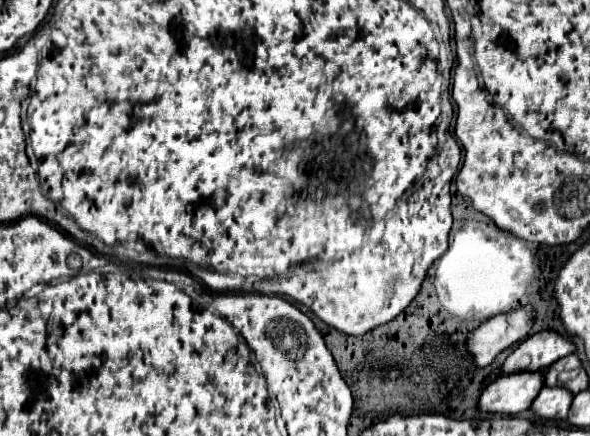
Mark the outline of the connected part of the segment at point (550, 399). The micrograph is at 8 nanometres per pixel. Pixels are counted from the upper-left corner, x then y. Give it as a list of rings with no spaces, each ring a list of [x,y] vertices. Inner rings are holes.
[[[545,386],[533,402],[533,412],[547,420],[565,420],[571,408],[573,394],[567,388],[549,388]]]

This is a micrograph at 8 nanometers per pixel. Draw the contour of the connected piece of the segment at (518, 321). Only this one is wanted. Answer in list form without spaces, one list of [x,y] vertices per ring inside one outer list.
[[[531,306],[517,308],[483,322],[477,330],[469,334],[467,340],[467,348],[473,354],[475,364],[489,366],[501,350],[527,338],[533,322],[535,320]]]

